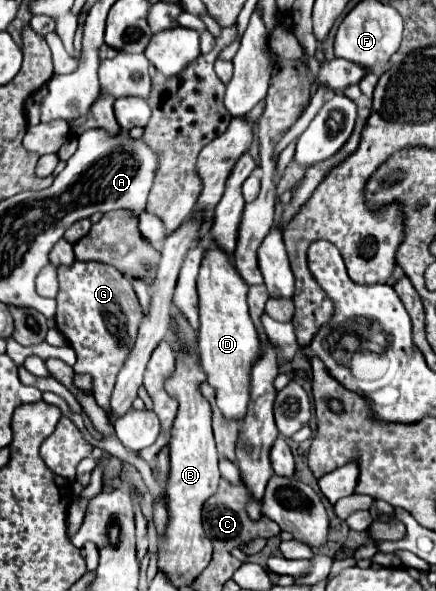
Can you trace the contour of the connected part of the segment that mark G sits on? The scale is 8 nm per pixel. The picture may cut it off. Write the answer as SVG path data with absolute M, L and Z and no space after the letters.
M74 261L72 265L60 265L58 281L60 281L60 291L56 295L56 301L58 301L56 327L68 339L70 347L78 355L74 371L90 373L94 377L96 403L102 409L106 409L106 405L110 403L110 393L114 389L114 377L118 375L118 369L122 367L122 361L126 361L126 353L130 353L130 345L134 345L138 325L144 317L142 307L132 289L132 283L116 267L100 263L100 261Z

